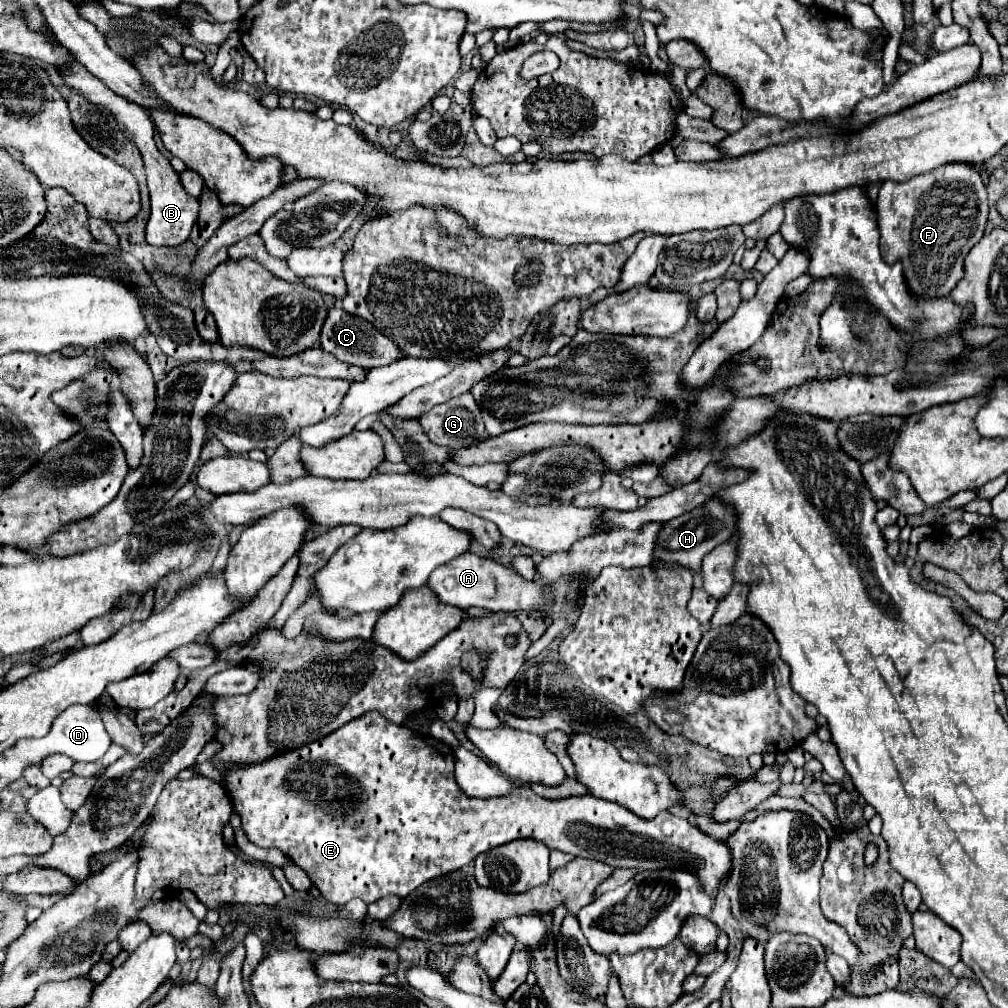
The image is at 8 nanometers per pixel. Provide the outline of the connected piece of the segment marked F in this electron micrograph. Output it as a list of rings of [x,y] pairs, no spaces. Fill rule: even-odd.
[[[945,164],[943,168],[931,170],[927,174],[915,176],[909,182],[883,182],[879,196],[877,196],[877,210],[879,210],[879,230],[881,230],[881,252],[883,252],[883,260],[887,264],[895,264],[897,260],[903,262],[903,270],[905,270],[905,278],[907,284],[911,288],[913,294],[917,294],[919,298],[937,298],[937,296],[949,296],[949,292],[955,288],[957,280],[963,276],[963,258],[969,254],[969,250],[983,238],[985,228],[987,228],[987,216],[989,216],[989,204],[987,204],[987,190],[985,190],[985,180],[979,172],[977,166],[973,164]]]

